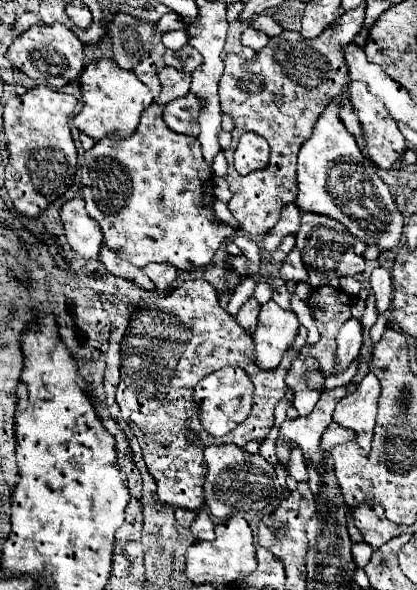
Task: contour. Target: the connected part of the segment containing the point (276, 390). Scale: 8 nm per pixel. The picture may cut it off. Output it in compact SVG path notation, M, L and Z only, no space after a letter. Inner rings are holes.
M185 281L181 283L173 293L167 297L143 297L139 301L139 309L133 313L133 319L125 331L125 337L121 341L121 381L117 387L117 403L121 409L121 417L129 423L133 435L137 437L141 449L143 449L143 459L147 463L149 473L155 477L157 483L163 483L163 489L177 489L177 501L179 505L193 505L193 511L199 511L205 505L203 499L203 481L207 475L207 467L203 461L203 447L207 445L217 445L217 443L235 443L237 447L245 447L247 441L261 441L269 435L273 427L273 409L275 405L283 399L285 395L285 377L291 365L291 359L299 353L297 347L303 347L307 339L307 329L299 326L299 332L295 343L291 345L289 353L289 363L279 363L275 369L261 369L255 363L255 343L249 331L245 331L235 315L229 315L223 305L219 303L217 289L209 285L207 281ZM225 365L237 365L245 369L245 373L251 377L255 385L255 397L253 397L253 409L251 415L237 425L229 435L225 437L211 437L203 427L199 427L199 415L197 415L197 403L193 401L193 391L195 385L211 371L221 369ZM185 427L193 427L197 435L201 437L201 443L189 445L185 439Z

